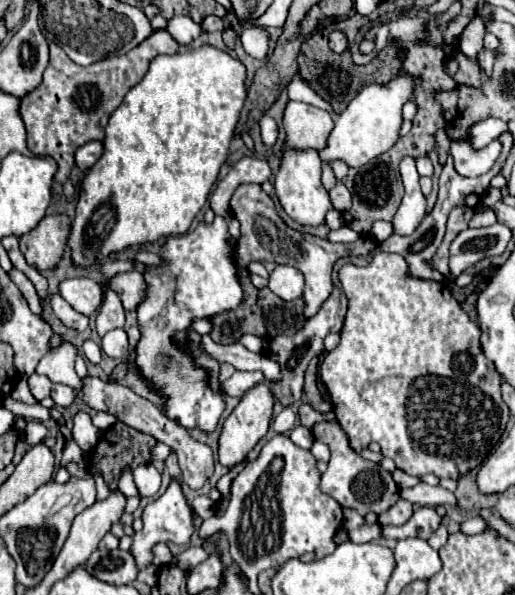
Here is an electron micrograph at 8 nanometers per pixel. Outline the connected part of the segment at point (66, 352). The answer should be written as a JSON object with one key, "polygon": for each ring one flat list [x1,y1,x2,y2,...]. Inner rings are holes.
{"polygon":[[62,343,56,349,48,351,48,355,44,355,44,359,40,359,36,373,48,375,52,383,64,383,76,391,82,391,84,385,74,371,76,355,78,355,78,349,72,343]]}

